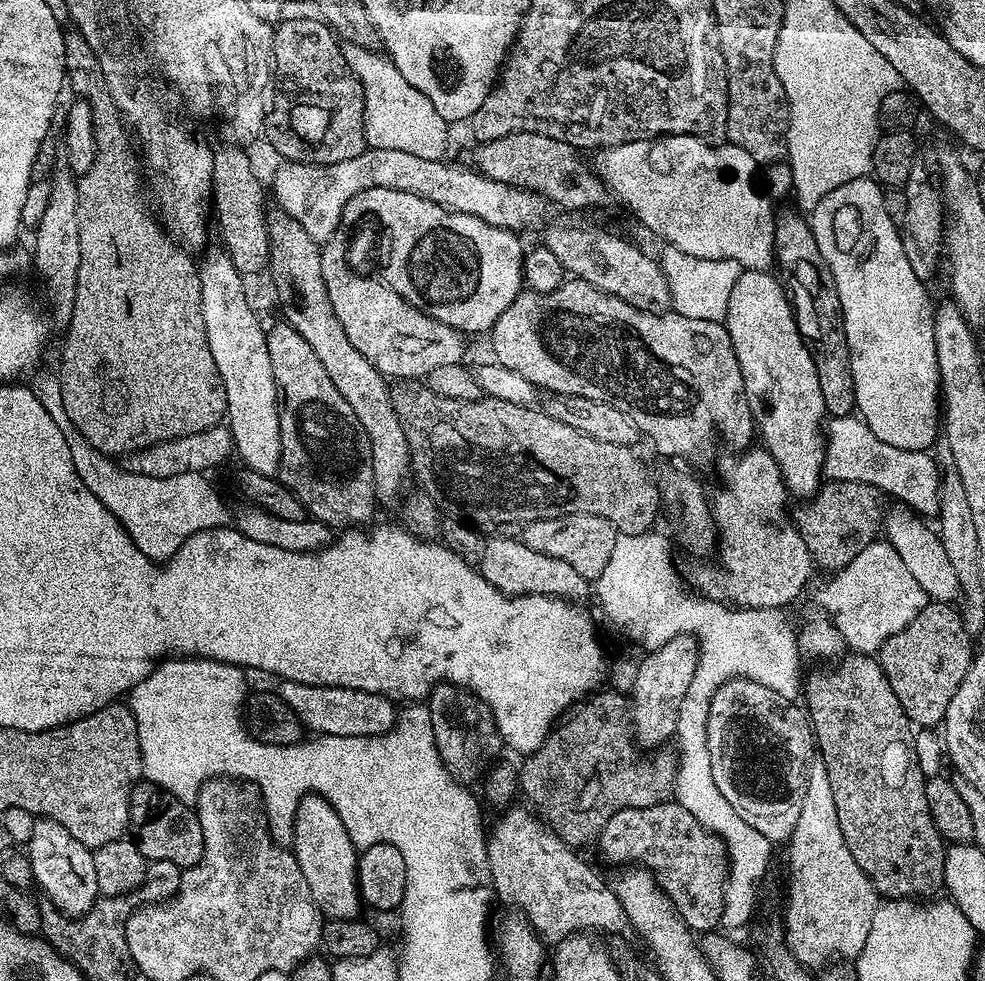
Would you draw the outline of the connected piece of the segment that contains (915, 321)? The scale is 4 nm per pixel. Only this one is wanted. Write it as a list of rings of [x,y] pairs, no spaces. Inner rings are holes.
[[[867,179],[851,180],[842,186],[838,186],[836,192],[832,192],[822,202],[818,202],[818,206],[811,209],[810,223],[812,225],[812,233],[818,242],[818,250],[822,254],[822,258],[827,262],[828,267],[832,270],[832,277],[836,286],[844,286],[844,284],[872,284],[872,324],[844,324],[846,330],[846,342],[850,350],[850,370],[854,378],[854,390],[856,391],[856,406],[859,415],[868,423],[870,430],[874,430],[874,434],[878,434],[878,438],[882,438],[882,442],[890,442],[890,446],[898,446],[898,450],[914,450],[915,452],[923,452],[931,449],[931,444],[935,442],[942,432],[942,393],[940,390],[940,371],[938,370],[938,354],[936,353],[936,343],[934,342],[934,303],[928,297],[925,281],[922,281],[914,274],[910,268],[909,259],[906,258],[906,252],[903,249],[901,240],[901,229],[898,227],[897,221],[892,221],[892,216],[888,213],[890,207],[889,201],[886,199],[886,192],[881,185],[875,182],[869,182]]]

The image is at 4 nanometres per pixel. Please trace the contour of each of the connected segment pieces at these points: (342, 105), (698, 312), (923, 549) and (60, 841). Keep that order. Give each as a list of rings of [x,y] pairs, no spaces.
[[[315,15],[285,18],[275,25],[272,34],[272,67],[276,97],[271,97],[264,118],[263,135],[288,162],[337,164],[346,158],[358,158],[366,147],[364,138],[364,87],[346,66],[337,35]]]
[[[671,246],[663,249],[665,252],[658,256],[660,268],[664,272],[666,282],[670,286],[672,295],[671,307],[679,316],[686,318],[702,318],[706,322],[724,322],[728,319],[728,307],[730,306],[730,294],[734,290],[734,282],[738,282],[742,271],[740,264],[733,260],[711,260],[710,258],[696,258],[694,254],[688,254]]]
[[[892,506],[892,508],[883,513],[882,532],[888,543],[898,550],[898,558],[906,562],[906,570],[914,574],[918,586],[922,586],[924,593],[933,601],[940,601],[946,604],[952,604],[953,601],[961,595],[958,576],[950,567],[950,558],[946,558],[946,550],[942,546],[939,535],[927,528],[925,521],[917,513],[913,512],[907,506]]]
[[[45,816],[36,818],[34,834],[26,845],[26,855],[32,867],[35,887],[44,891],[43,895],[59,912],[73,918],[84,916],[98,902],[98,878],[94,874],[93,849],[86,847],[66,826],[58,826]]]

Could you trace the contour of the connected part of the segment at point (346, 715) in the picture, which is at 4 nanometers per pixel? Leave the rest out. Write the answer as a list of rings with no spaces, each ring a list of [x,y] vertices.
[[[280,680],[278,694],[309,733],[322,736],[381,736],[396,723],[398,708],[387,696],[357,688],[343,688],[329,684],[303,684]]]

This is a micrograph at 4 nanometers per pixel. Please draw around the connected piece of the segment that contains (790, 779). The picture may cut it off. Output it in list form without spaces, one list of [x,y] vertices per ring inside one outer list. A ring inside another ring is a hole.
[[[727,680],[711,699],[710,712],[707,714],[707,746],[714,786],[721,791],[734,812],[741,815],[745,822],[750,822],[750,826],[754,826],[754,830],[758,830],[758,834],[762,834],[767,840],[787,841],[794,826],[798,826],[798,814],[802,814],[808,767],[814,758],[812,726],[805,709],[799,703],[770,690],[770,686],[758,680]],[[748,756],[756,763],[756,788],[748,788]]]

